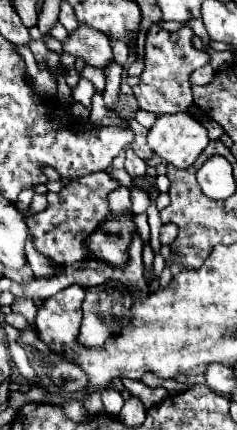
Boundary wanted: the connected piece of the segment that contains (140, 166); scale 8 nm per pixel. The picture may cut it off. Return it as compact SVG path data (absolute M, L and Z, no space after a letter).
M131 146L125 148L125 170L127 170L129 176L133 176L133 178L135 178L135 174L145 174L145 170L147 170L145 160L141 160L141 158L133 152Z

